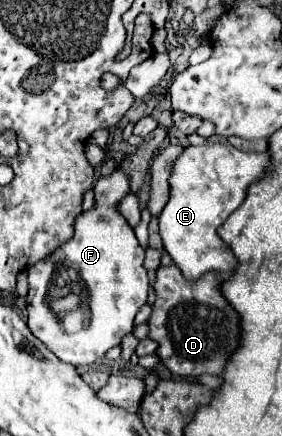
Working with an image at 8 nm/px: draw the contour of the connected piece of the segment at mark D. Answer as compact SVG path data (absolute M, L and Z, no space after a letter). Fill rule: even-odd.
M175 265L157 269L157 281L155 281L157 301L153 303L153 313L149 317L149 339L159 343L157 355L161 357L161 363L169 367L175 375L191 377L191 379L205 373L221 375L233 353L239 349L241 317L221 293L221 283L223 283L221 273L209 272L205 277L201 277L201 281L185 281L181 269L177 269Z

